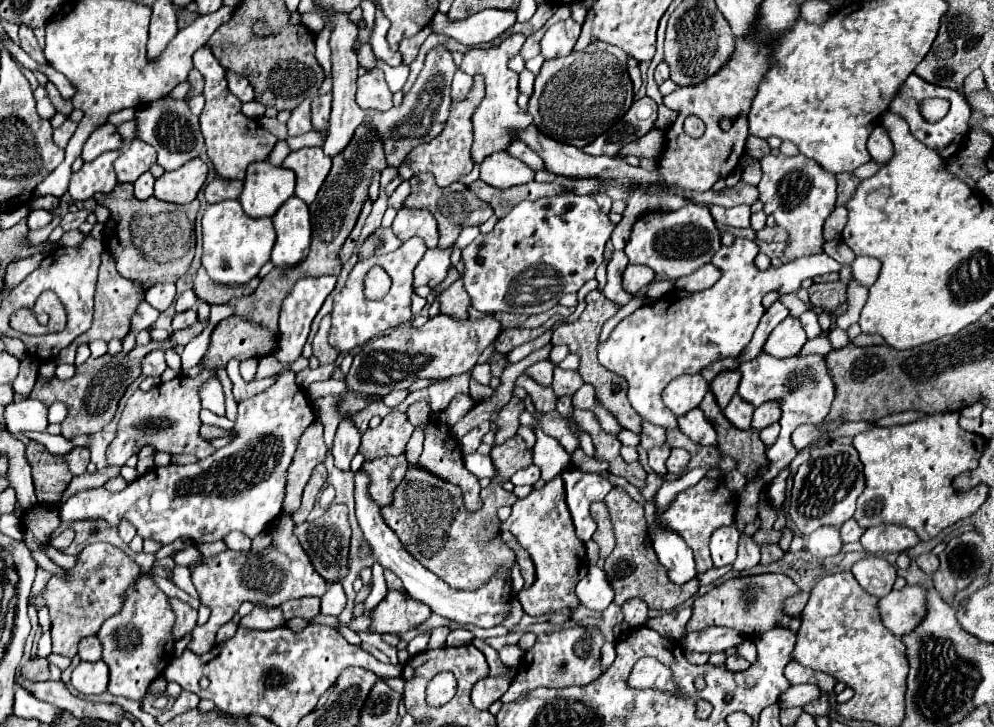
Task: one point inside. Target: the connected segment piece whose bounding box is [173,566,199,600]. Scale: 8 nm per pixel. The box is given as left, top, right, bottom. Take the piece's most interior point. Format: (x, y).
(181, 577)

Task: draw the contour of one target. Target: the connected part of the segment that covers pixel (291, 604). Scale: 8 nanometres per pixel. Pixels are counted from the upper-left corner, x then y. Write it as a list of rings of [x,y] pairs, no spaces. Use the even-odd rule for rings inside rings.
[[[299,598],[299,600],[289,600],[281,606],[285,620],[291,620],[295,616],[313,620],[319,616],[319,598]]]

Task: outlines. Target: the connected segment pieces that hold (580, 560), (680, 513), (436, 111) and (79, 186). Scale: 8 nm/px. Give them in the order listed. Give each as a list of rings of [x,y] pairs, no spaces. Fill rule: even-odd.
[[[561,476],[547,482],[541,490],[533,490],[529,496],[517,500],[513,504],[511,516],[501,524],[501,530],[515,534],[517,541],[531,555],[535,564],[535,616],[553,614],[561,608],[575,612],[579,606],[575,594],[577,574],[579,578],[583,578],[589,566],[585,544],[575,536],[575,526],[565,504]],[[555,490],[559,490],[559,496],[551,496]]]
[[[703,478],[695,486],[679,492],[679,496],[673,500],[673,504],[661,514],[659,522],[663,528],[677,532],[695,552],[695,562],[697,562],[697,572],[707,572],[713,562],[709,558],[709,538],[711,534],[721,528],[733,524],[733,514],[735,514],[735,496],[729,492],[727,484],[723,478]]]
[[[437,46],[427,54],[425,66],[419,78],[415,80],[411,92],[403,98],[403,104],[399,108],[391,108],[387,112],[375,112],[375,110],[367,112],[367,122],[385,140],[385,156],[389,166],[399,168],[403,160],[407,158],[407,152],[411,152],[411,148],[431,142],[435,136],[439,136],[439,132],[443,132],[447,116],[449,116],[449,104],[451,104],[449,90],[451,90],[451,80],[455,72],[457,72],[457,66],[453,62],[451,52],[443,46]]]
[[[119,150],[105,152],[93,162],[83,164],[83,168],[71,176],[71,182],[69,182],[71,198],[83,202],[97,192],[103,192],[103,194],[111,192],[117,184],[113,162],[119,158],[119,154],[121,154]]]

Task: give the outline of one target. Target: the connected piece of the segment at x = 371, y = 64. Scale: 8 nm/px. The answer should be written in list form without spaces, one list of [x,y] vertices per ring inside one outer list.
[[[369,44],[361,46],[361,50],[359,50],[359,54],[357,54],[357,56],[359,56],[359,64],[361,64],[363,68],[367,68],[369,72],[377,68],[377,62],[375,62],[375,54],[373,54],[373,50],[371,50],[371,46],[369,46]]]

